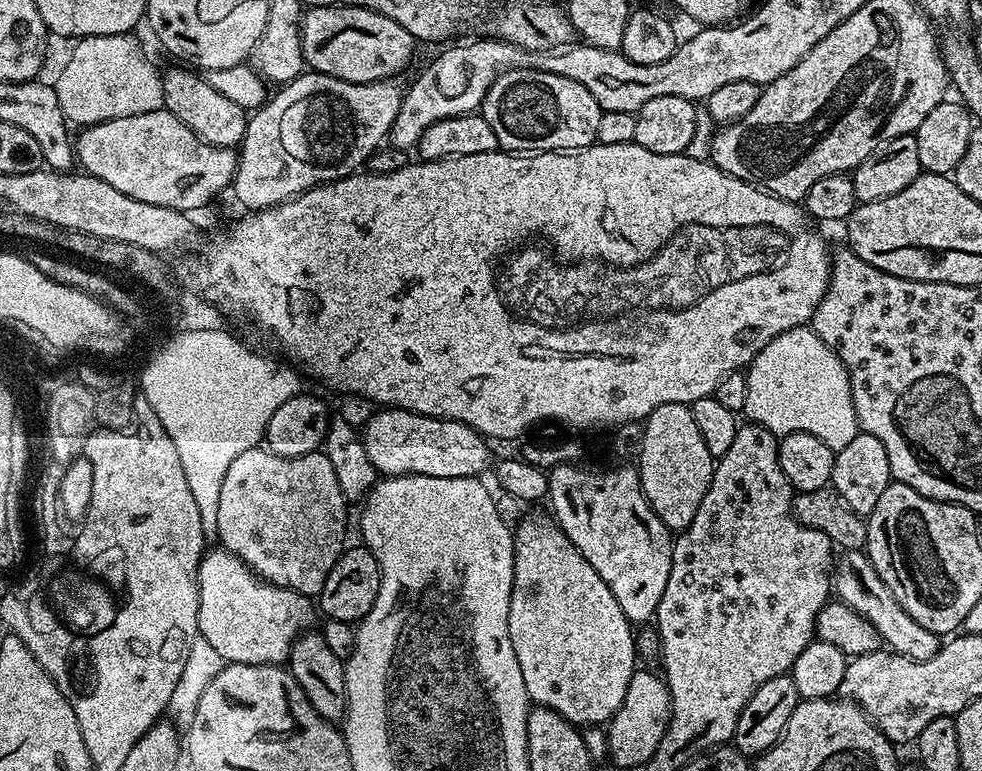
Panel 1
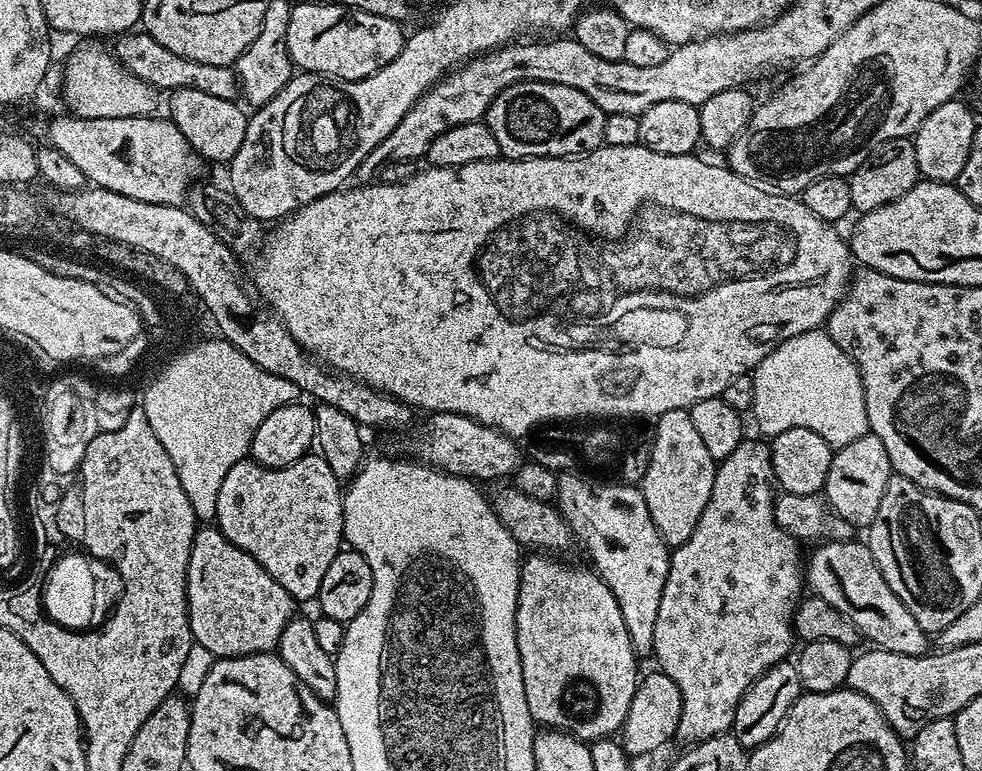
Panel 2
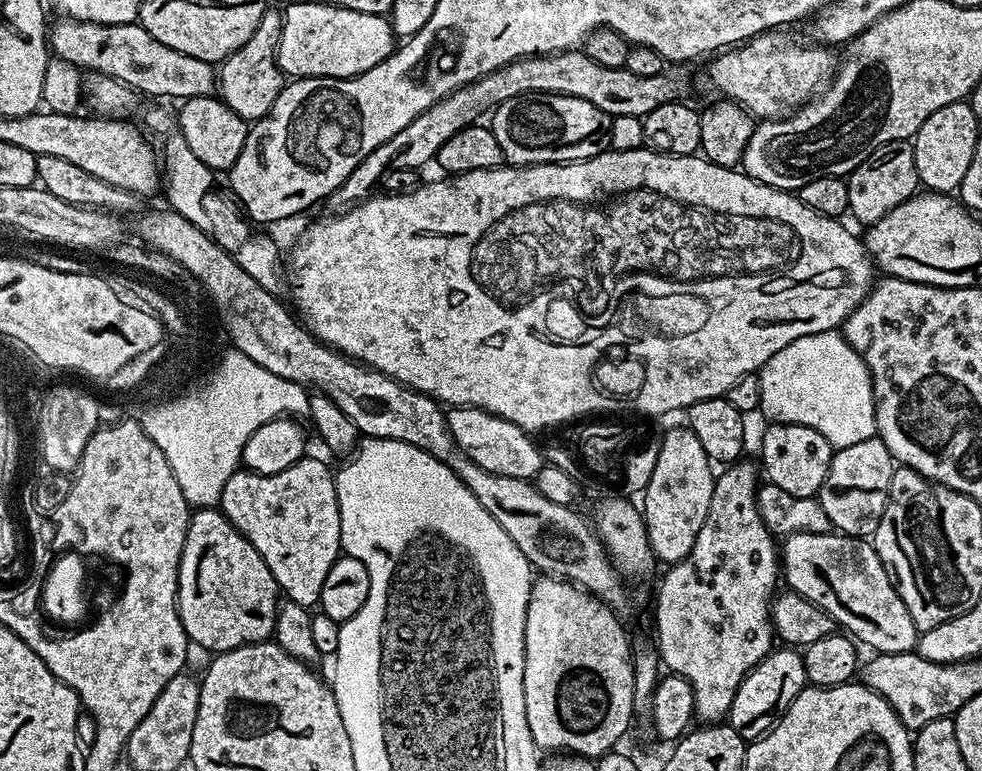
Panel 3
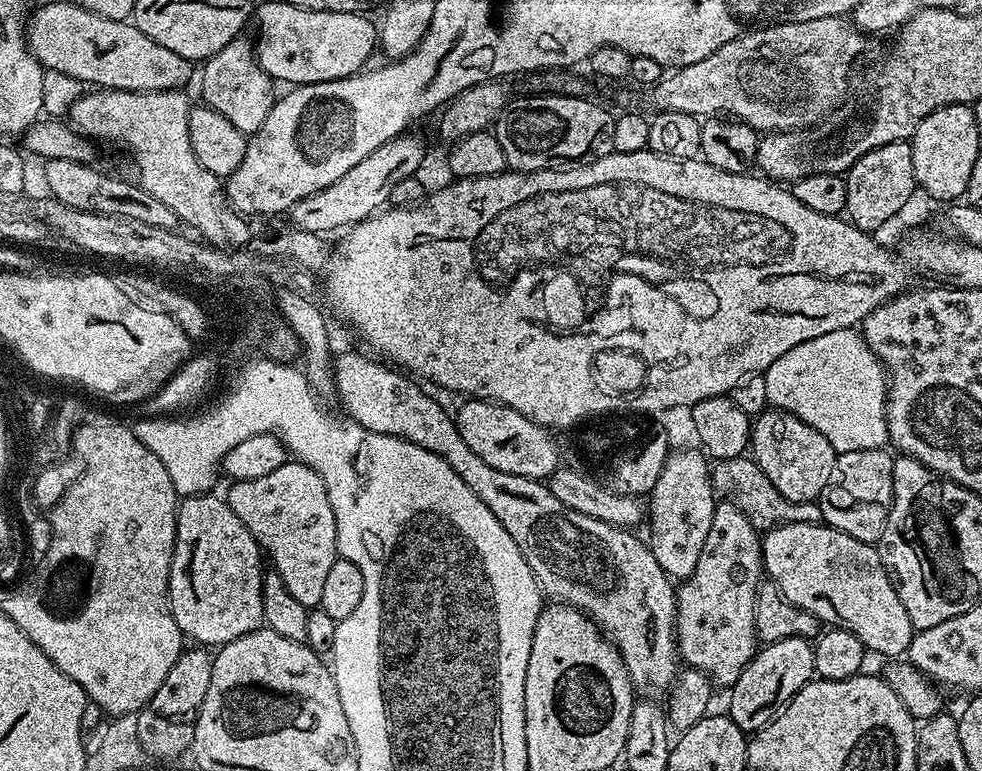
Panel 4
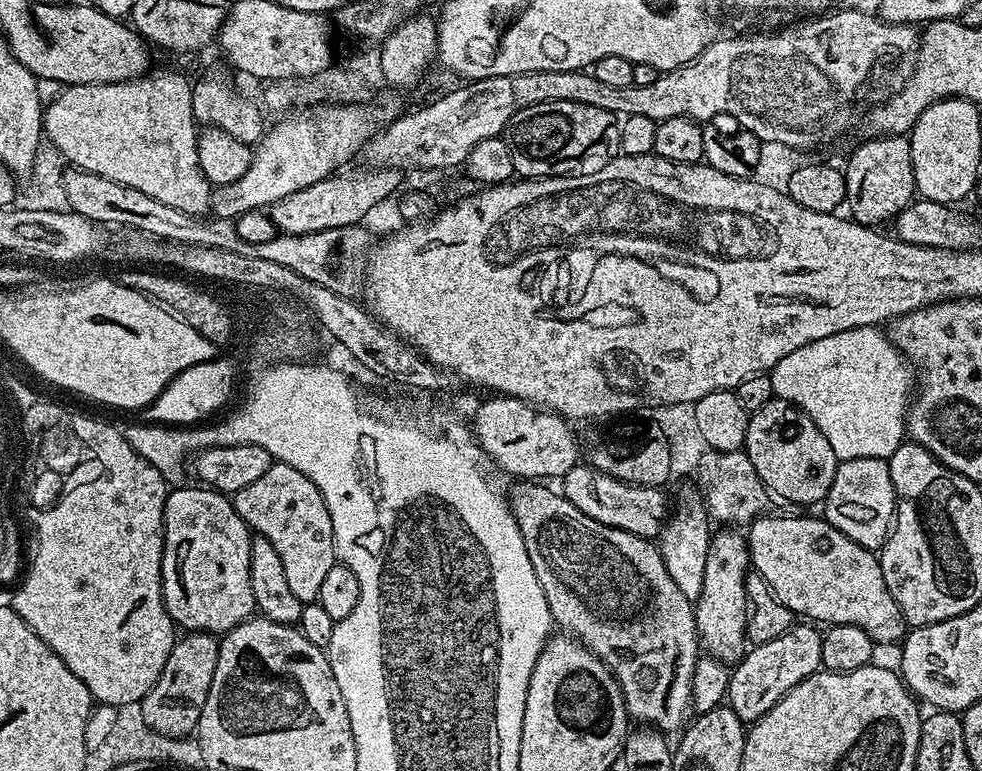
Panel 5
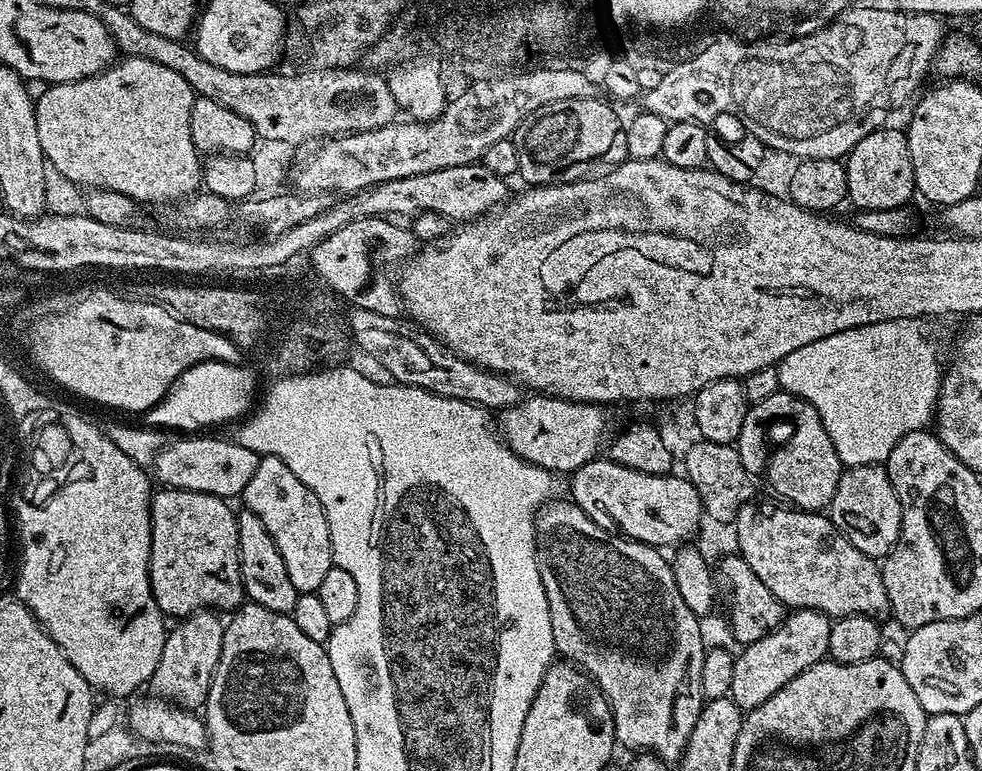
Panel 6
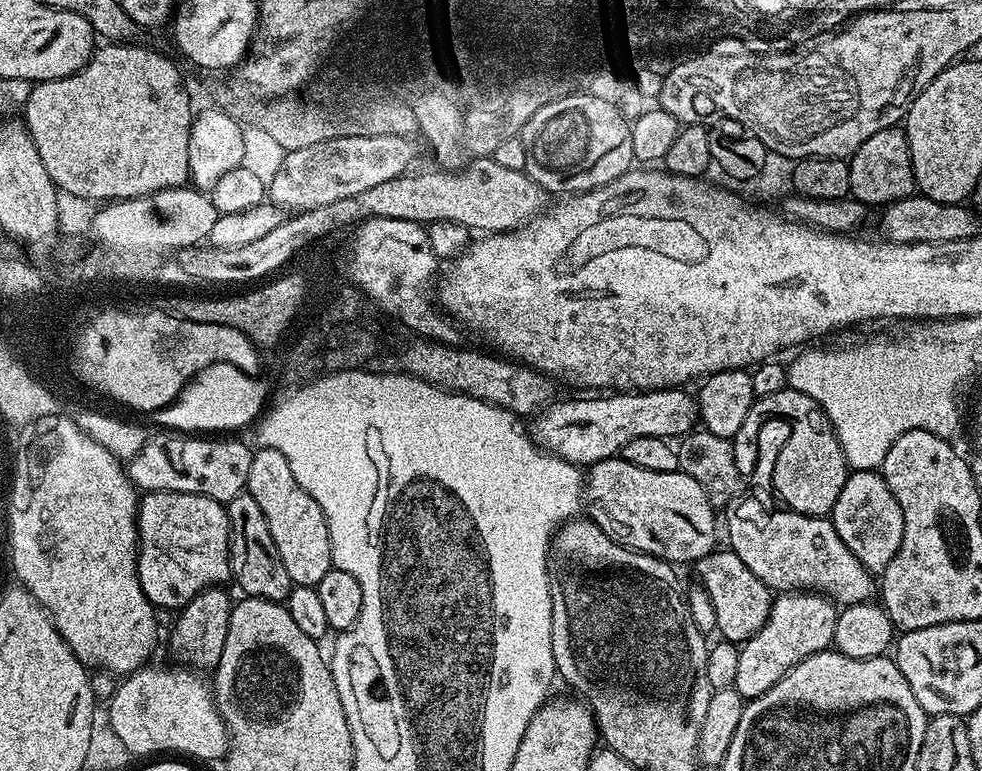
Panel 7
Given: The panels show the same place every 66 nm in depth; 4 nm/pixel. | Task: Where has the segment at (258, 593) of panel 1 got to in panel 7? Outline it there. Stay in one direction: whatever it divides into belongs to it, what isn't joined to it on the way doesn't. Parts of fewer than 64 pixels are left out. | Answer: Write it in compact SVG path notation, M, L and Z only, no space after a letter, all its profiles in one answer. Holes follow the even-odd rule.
M145 492L139 497L136 510L136 565L138 578L145 598L157 609L179 610L196 597L203 588L215 588L229 583L230 566L230 522L228 509L214 498L181 492Z

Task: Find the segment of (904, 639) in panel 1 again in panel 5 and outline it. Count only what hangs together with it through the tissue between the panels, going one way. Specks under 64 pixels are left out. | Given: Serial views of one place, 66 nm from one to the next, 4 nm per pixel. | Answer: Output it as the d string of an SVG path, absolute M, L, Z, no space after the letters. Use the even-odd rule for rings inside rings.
M772 515L758 516L747 525L748 558L751 567L770 586L782 606L786 606L797 617L807 618L824 626L858 626L866 630L866 634L870 634L870 638L877 645L892 644L895 640L896 643L903 641L906 635L904 615L898 602L894 602L890 590L886 590L880 557L873 549L864 548L858 542L846 538L846 534L842 534L823 518L815 520L812 516Z

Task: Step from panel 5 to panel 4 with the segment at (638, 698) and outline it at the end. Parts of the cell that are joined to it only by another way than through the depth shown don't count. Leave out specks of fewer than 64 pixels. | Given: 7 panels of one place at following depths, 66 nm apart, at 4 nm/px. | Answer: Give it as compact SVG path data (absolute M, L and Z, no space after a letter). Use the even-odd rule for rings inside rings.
M344 352L335 357L334 396L340 399L340 404L344 407L343 415L374 434L397 436L442 457L458 474L458 478L462 478L462 482L466 482L466 486L470 486L470 490L474 490L474 494L478 494L478 498L490 506L490 514L498 518L502 526L506 526L506 534L514 538L530 570L543 585L543 595L552 596L548 598L553 601L574 606L598 625L620 652L628 677L632 679L632 687L637 693L660 694L664 687L665 691L678 675L676 588L662 566L654 562L654 554L648 549L647 543L641 537L639 540L632 536L636 534L631 531L595 520L586 514L578 514L578 510L570 510L570 506L562 506L562 502L550 494L547 483L518 474L506 474L482 462L482 458L478 458L478 454L474 454L474 450L462 442L462 434L458 434L458 426L451 411L447 412L430 393L423 392L419 388L421 385L411 375L403 374L395 367L368 356L363 356L360 352Z

